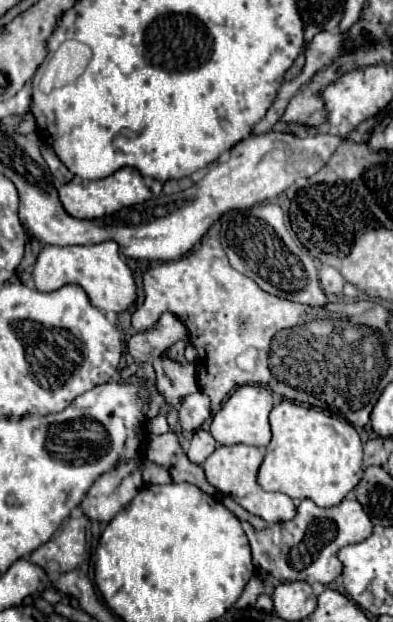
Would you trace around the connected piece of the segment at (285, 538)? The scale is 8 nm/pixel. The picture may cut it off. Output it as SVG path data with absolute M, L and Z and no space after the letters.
M346 498L332 508L318 508L312 500L302 500L298 514L290 522L280 522L266 530L254 530L248 522L242 522L242 528L248 534L252 558L260 568L270 572L280 582L304 580L308 584L330 584L342 574L338 550L348 544L362 542L372 534L372 522L360 502Z

